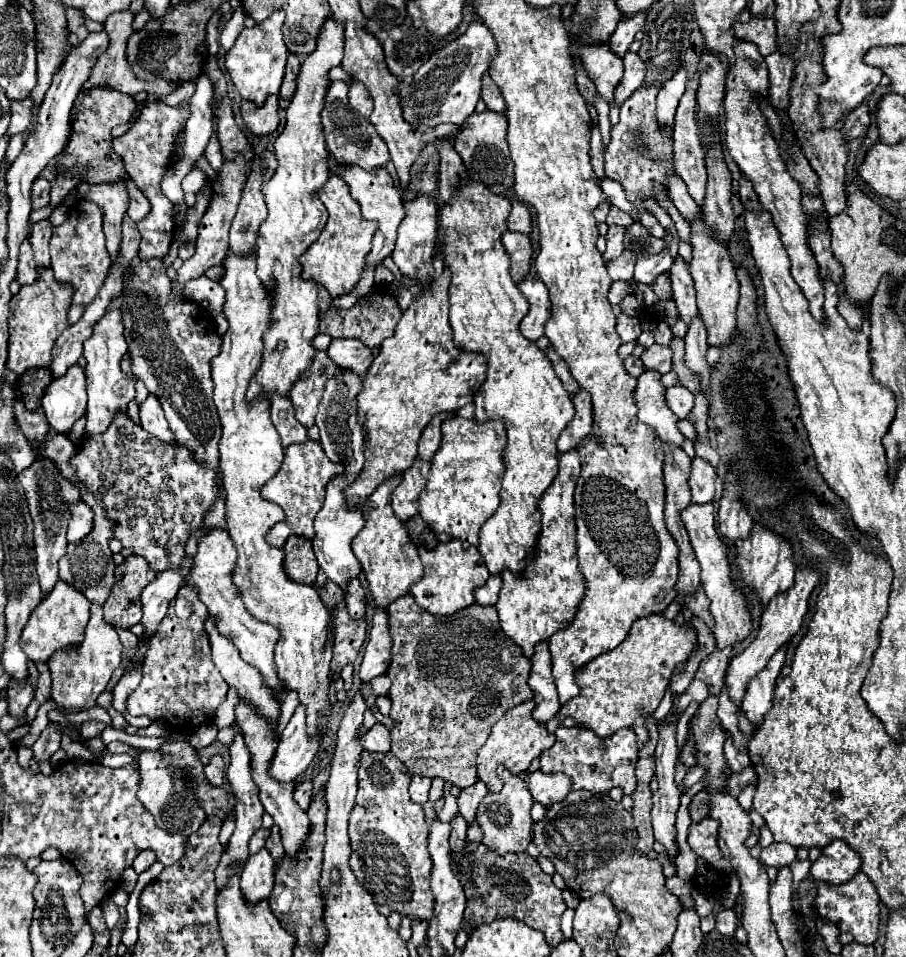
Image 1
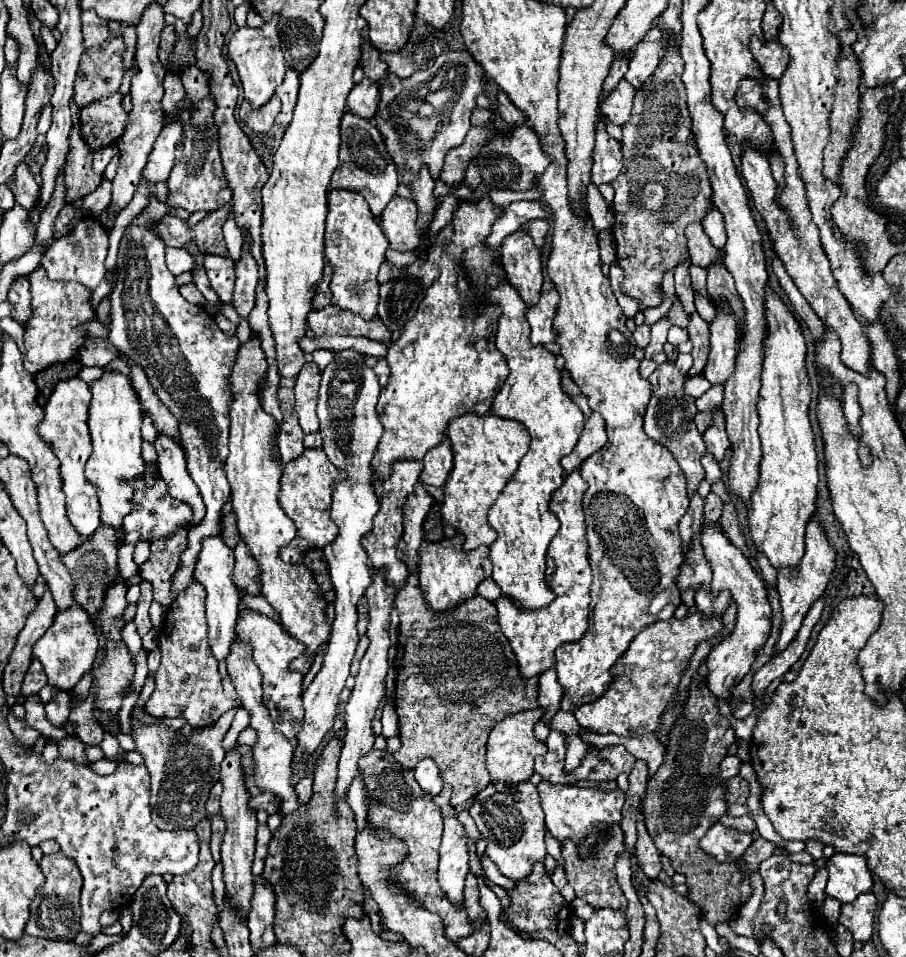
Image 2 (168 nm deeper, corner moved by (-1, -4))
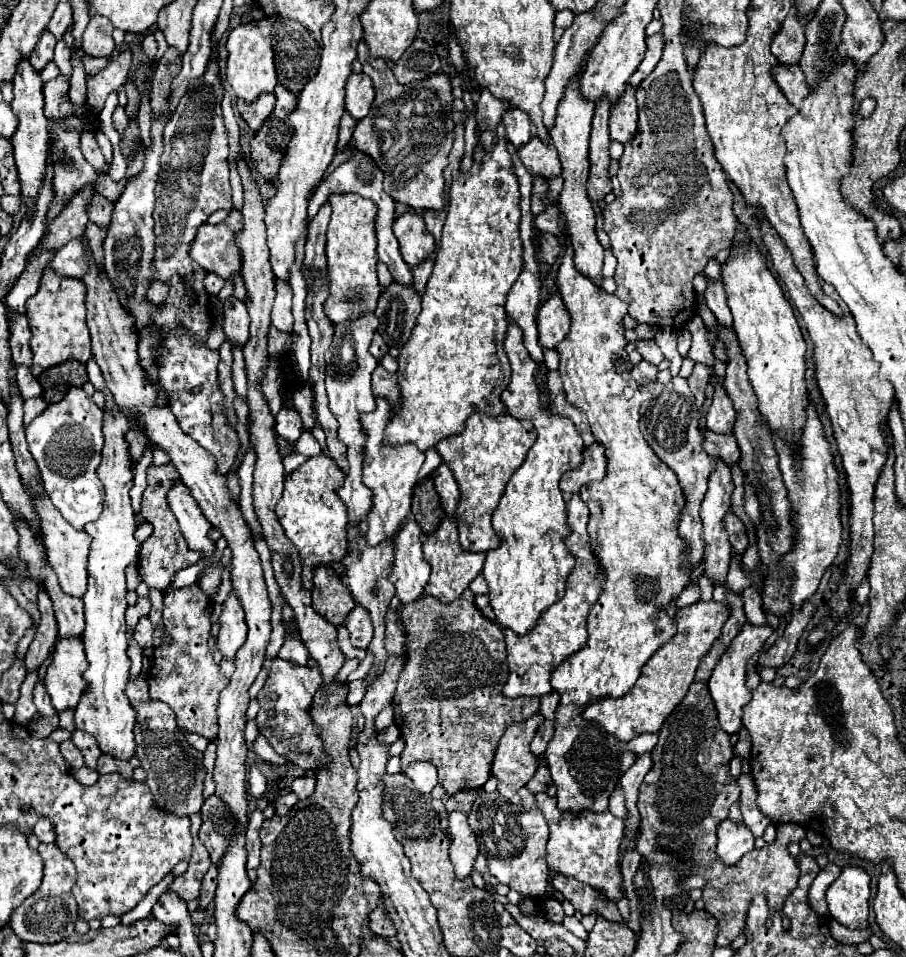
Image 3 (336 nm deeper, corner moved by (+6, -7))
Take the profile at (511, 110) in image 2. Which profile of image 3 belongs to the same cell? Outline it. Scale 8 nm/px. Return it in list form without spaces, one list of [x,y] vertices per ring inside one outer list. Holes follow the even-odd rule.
[[[513,108],[513,112],[505,112],[501,122],[505,126],[507,140],[515,148],[521,148],[523,144],[527,144],[531,140],[531,120],[529,120],[527,112],[523,112],[519,108]]]

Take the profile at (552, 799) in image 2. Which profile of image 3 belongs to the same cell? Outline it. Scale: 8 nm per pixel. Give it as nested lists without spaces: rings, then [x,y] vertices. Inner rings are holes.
[[[545,792],[535,794],[539,808],[543,810],[547,824],[549,824],[549,842],[547,842],[547,866],[553,874],[561,874],[561,876],[571,876],[577,878],[585,884],[591,884],[593,888],[601,890],[609,900],[619,902],[623,898],[623,876],[621,876],[621,844],[625,840],[625,822],[621,818],[615,818],[611,812],[603,812],[603,814],[595,814],[595,812],[585,812],[585,816],[561,816],[561,812],[557,812],[557,800],[549,798]]]

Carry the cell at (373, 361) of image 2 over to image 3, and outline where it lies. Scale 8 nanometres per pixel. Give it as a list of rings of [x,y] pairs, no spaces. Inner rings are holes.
[[[381,364],[373,372],[373,394],[389,398],[393,406],[401,404],[401,390],[397,384],[397,376],[389,374]]]

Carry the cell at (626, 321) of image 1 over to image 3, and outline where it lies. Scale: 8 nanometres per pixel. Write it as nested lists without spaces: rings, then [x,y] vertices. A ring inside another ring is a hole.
[[[637,340],[637,350],[641,352],[641,356],[643,356],[643,360],[647,360],[647,362],[651,362],[651,364],[659,364],[659,362],[663,362],[665,360],[665,356],[663,356],[663,352],[659,350],[659,346],[655,344],[655,340]]]

